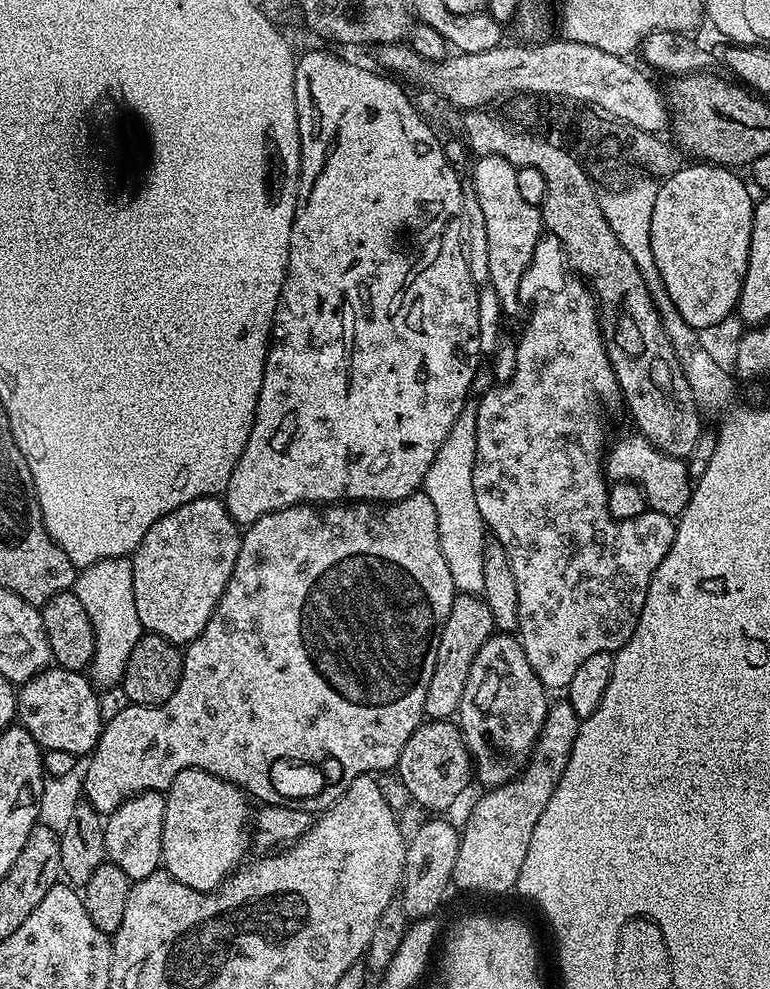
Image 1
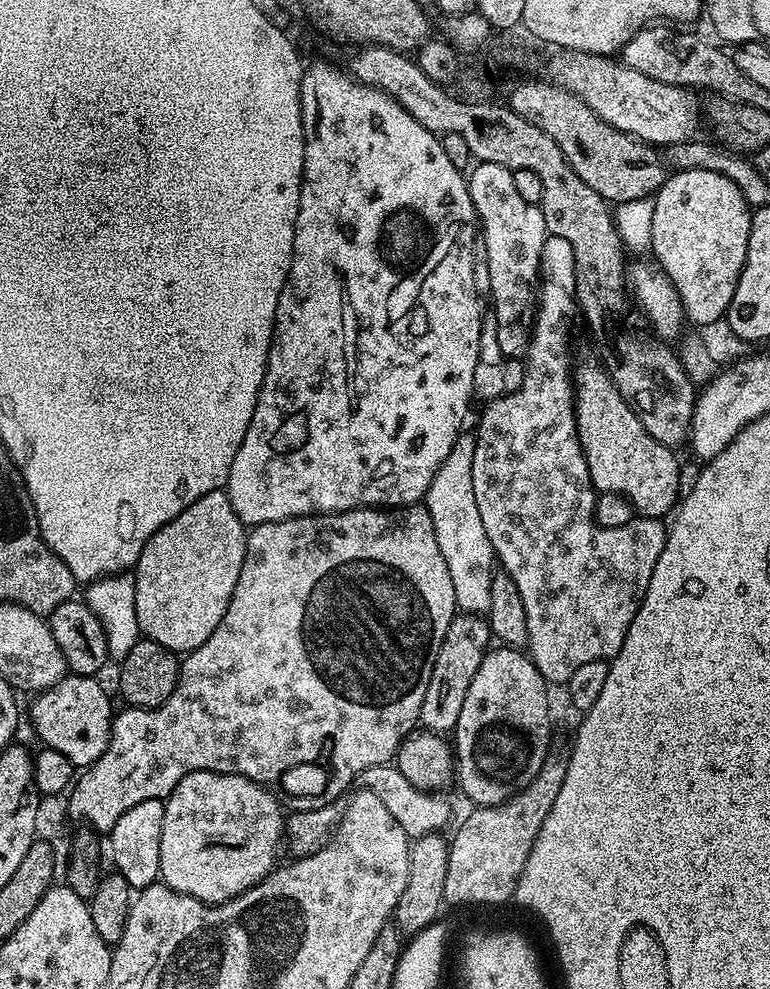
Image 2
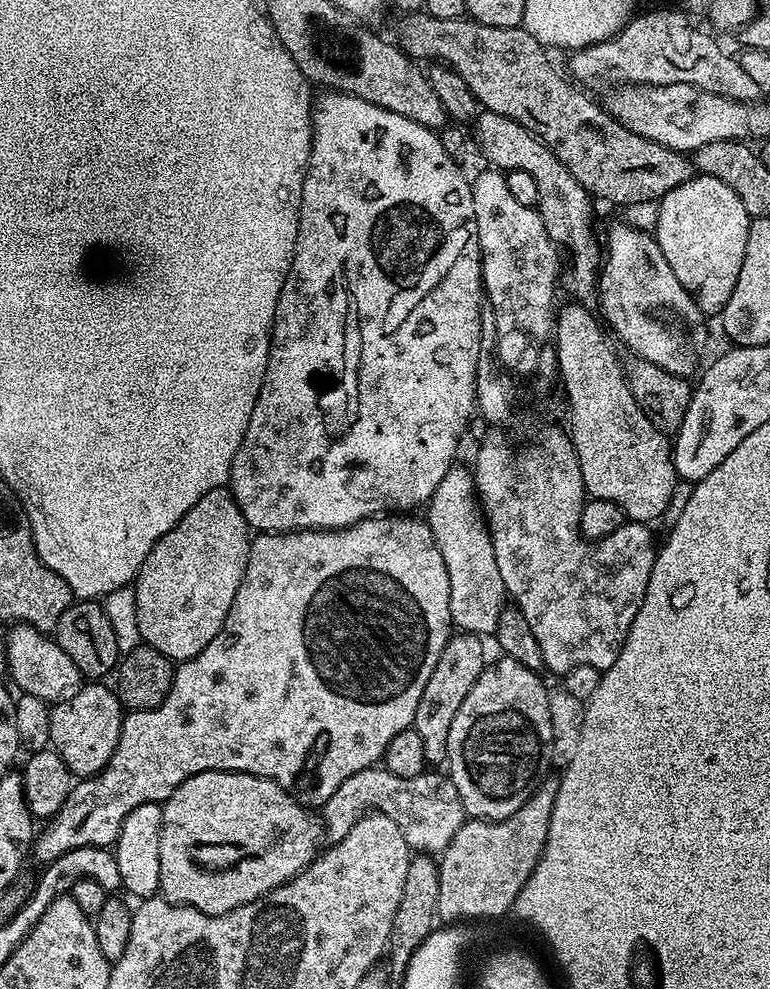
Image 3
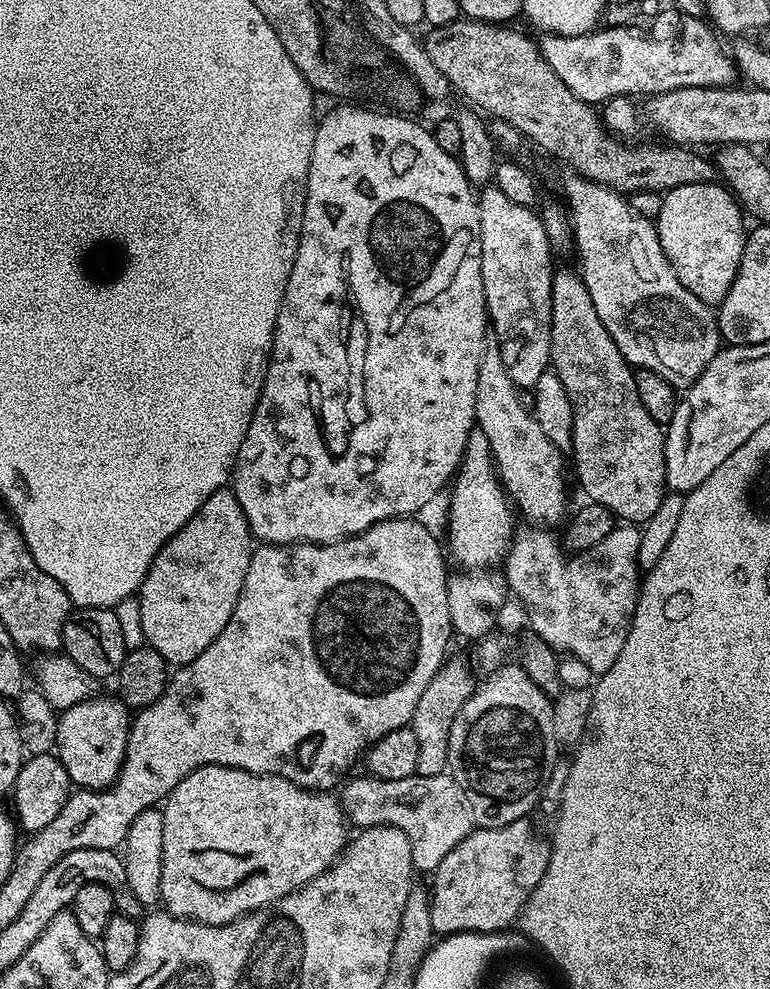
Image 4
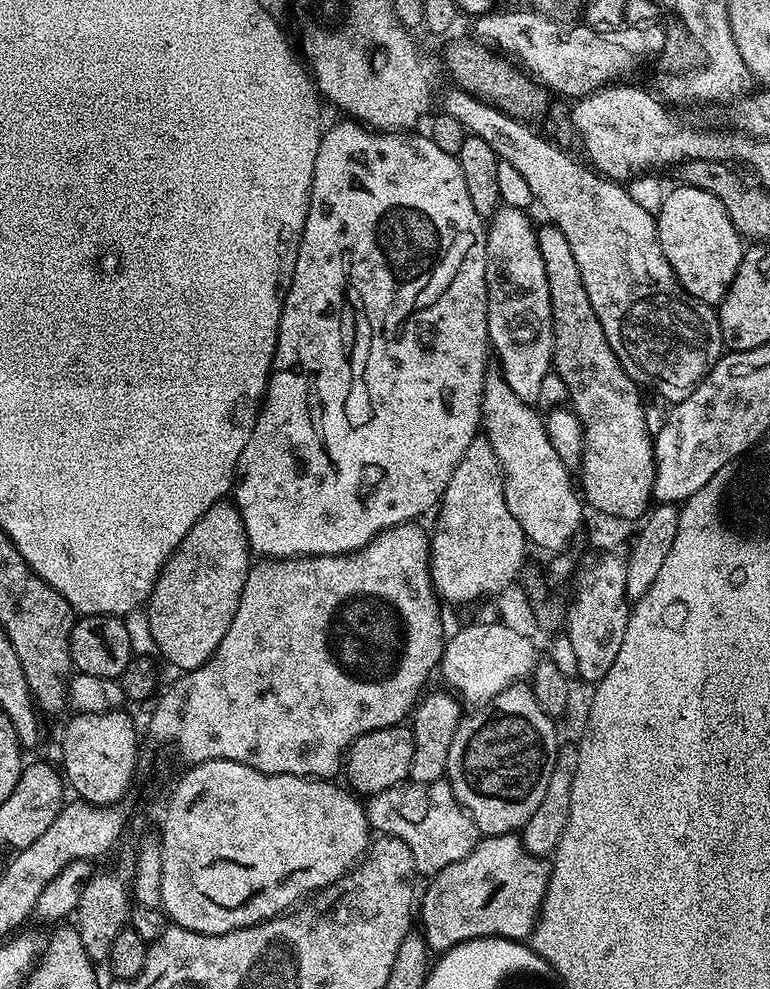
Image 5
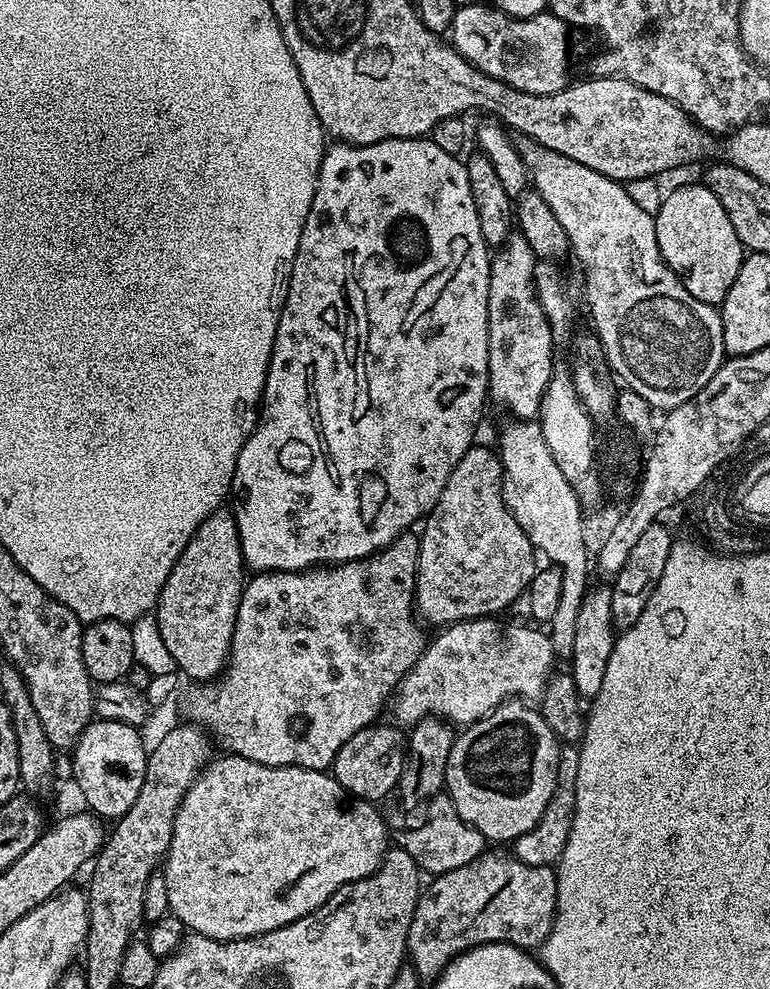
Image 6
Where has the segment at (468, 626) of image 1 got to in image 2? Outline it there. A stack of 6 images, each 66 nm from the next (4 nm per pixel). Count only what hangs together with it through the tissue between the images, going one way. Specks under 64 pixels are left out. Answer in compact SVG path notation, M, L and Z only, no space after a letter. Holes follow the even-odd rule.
M483 615L453 616L450 626L446 626L446 638L442 638L442 646L438 646L438 658L434 658L430 682L426 682L426 698L422 698L420 724L427 731L448 734L455 729L458 714L462 714L466 690L470 690L470 682L474 682L474 674L478 674L478 666L482 666L482 658L490 651L493 640Z

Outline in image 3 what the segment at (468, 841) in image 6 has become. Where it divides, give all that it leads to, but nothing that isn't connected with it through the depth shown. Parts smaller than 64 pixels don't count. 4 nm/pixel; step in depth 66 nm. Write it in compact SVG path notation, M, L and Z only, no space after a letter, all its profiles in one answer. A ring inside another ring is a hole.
M373 766L366 770L358 770L358 774L350 774L350 778L346 778L346 782L342 782L342 786L338 786L338 790L334 790L334 794L330 794L330 798L322 806L325 843L331 846L342 842L342 838L350 834L350 826L354 826L354 822L358 822L358 818L362 818L365 812L373 811L386 814L386 818L390 818L390 822L394 822L394 826L402 830L402 838L406 838L413 853L443 853L444 848L450 846L454 834L458 834L458 830L464 825L466 813L452 779L444 774L439 776L436 772L439 771L425 770L419 776L399 776L383 766Z

